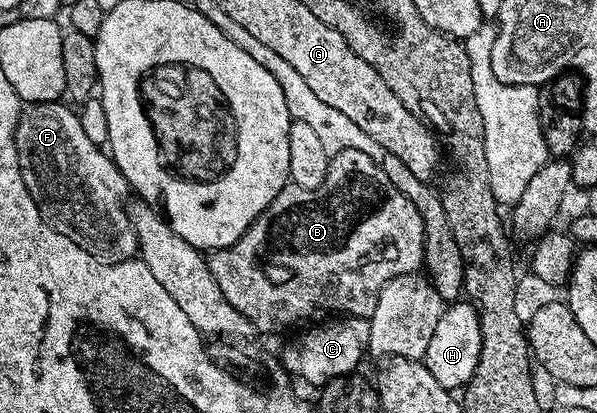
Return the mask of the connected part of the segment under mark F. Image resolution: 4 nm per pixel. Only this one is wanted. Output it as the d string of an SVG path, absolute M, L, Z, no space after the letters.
M51 100L21 107L16 127L16 164L20 167L22 182L26 182L26 190L34 198L44 219L58 230L58 234L70 238L70 242L86 250L86 254L97 256L105 262L133 259L138 249L126 207L130 196L128 179L118 170L111 155L103 147L90 142L82 130L79 115L75 111L71 112L67 106L67 103Z

